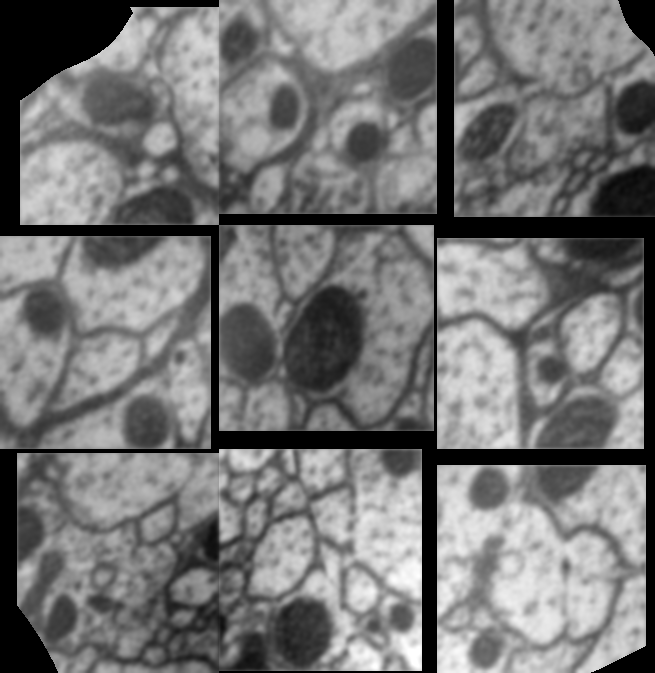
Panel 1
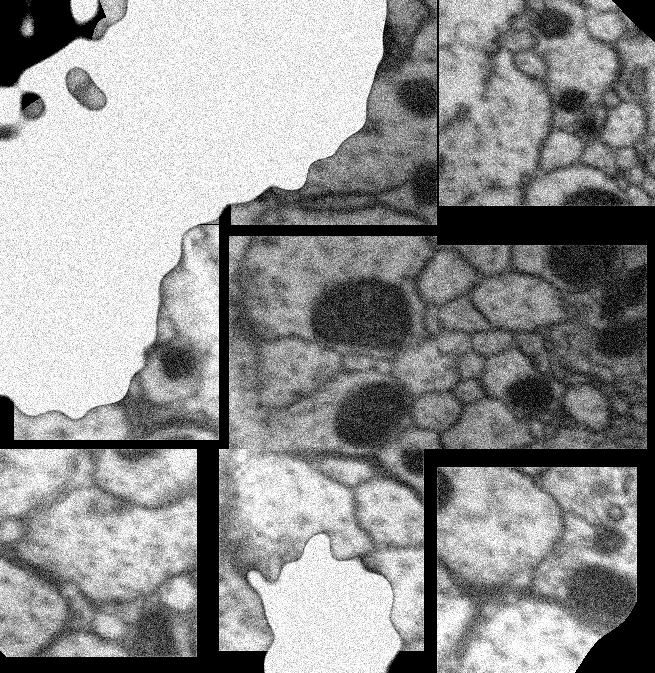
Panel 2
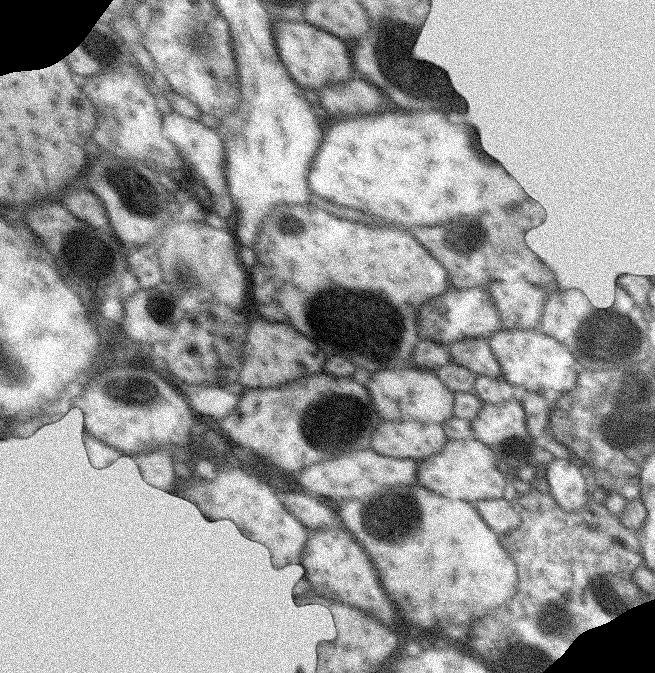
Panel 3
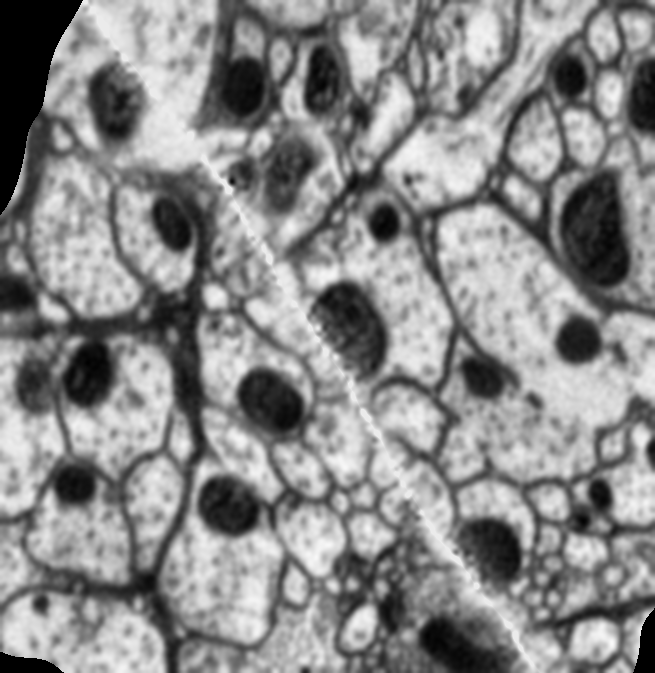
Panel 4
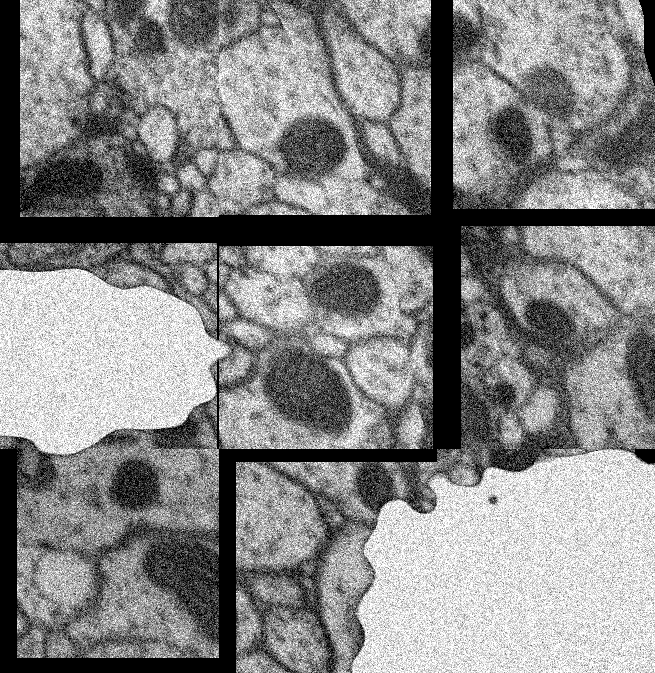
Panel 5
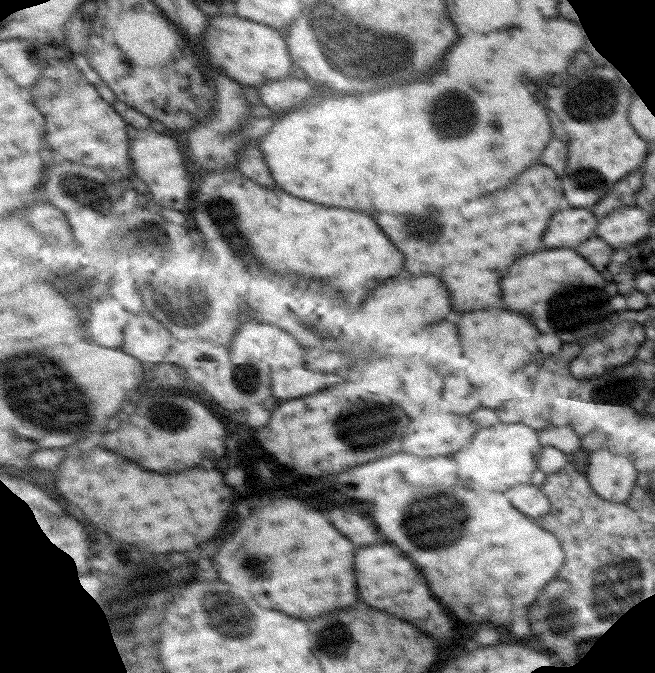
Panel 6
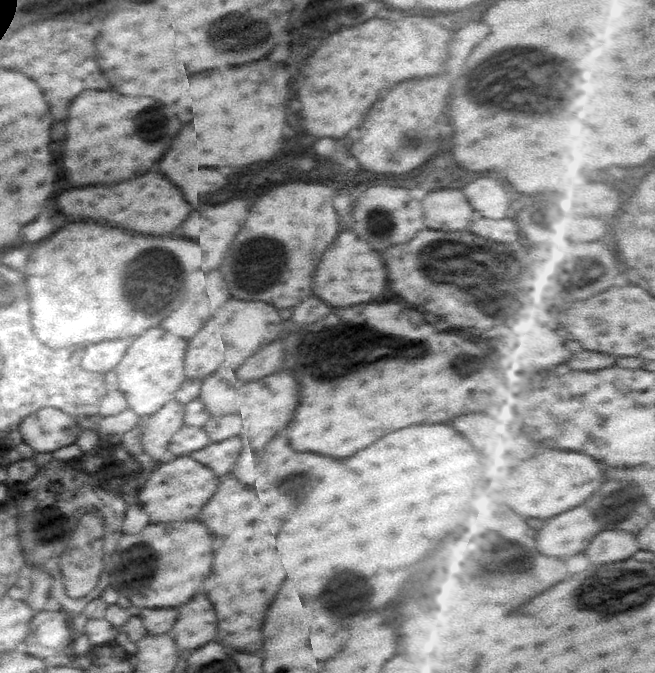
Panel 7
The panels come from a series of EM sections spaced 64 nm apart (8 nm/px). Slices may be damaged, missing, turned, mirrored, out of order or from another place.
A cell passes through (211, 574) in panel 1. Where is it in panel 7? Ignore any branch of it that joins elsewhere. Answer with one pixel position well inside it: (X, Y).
(48, 430)

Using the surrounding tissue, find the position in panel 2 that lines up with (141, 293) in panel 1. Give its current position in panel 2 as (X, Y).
(311, 501)

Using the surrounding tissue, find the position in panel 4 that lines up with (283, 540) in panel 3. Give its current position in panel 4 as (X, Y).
(145, 433)

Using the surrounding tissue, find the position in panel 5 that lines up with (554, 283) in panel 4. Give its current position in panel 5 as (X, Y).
(193, 513)

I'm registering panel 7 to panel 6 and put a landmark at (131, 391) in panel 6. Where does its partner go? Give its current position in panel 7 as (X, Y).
(458, 138)

